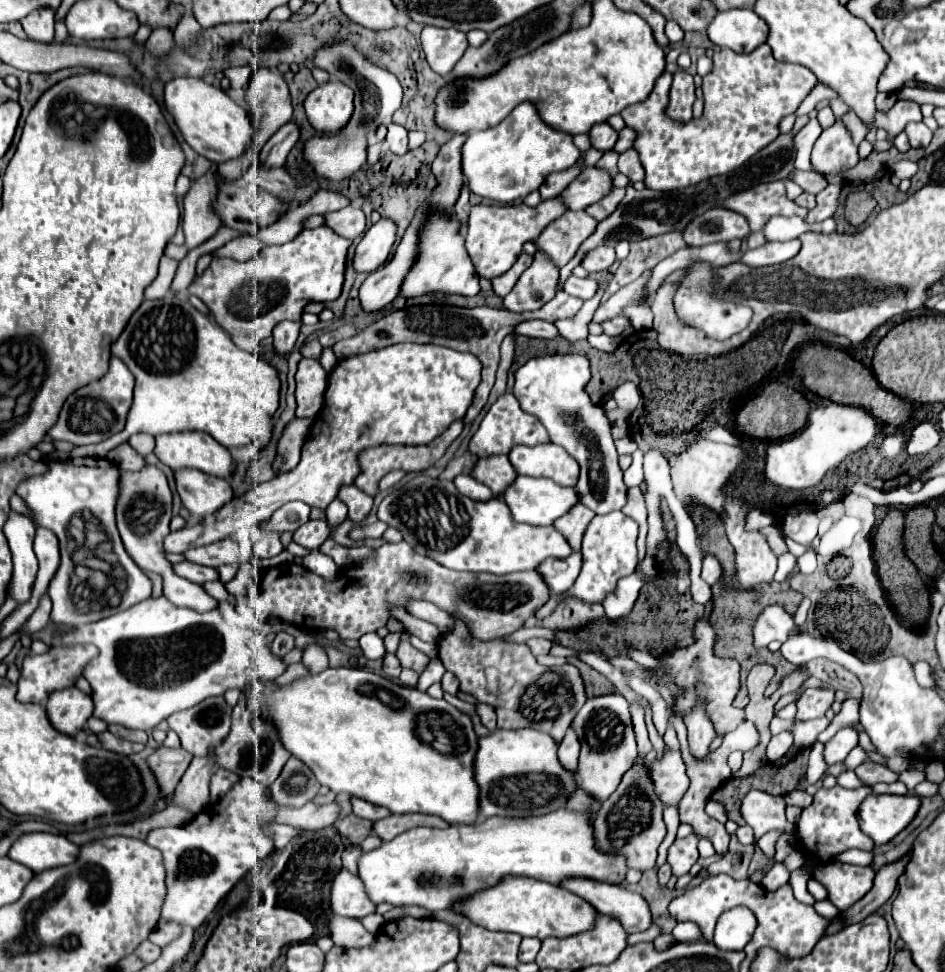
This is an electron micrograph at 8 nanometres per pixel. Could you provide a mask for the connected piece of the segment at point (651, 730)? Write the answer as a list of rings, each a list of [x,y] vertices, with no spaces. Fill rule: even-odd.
[[[648,705],[645,713],[645,722],[648,730],[649,739],[653,745],[653,749],[656,751],[656,759],[661,759],[663,757],[663,749],[665,743],[663,738],[659,736],[653,721],[652,721],[652,709],[651,705]]]

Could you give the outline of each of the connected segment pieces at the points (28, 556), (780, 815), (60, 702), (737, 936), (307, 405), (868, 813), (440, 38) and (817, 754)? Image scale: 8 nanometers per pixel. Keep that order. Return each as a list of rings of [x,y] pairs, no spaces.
[[[12,511],[8,523],[4,525],[4,535],[14,557],[14,575],[8,593],[16,601],[16,607],[20,607],[32,597],[32,583],[38,571],[38,559],[32,549],[34,523],[28,517]]]
[[[750,791],[742,801],[742,817],[754,829],[754,843],[772,829],[786,829],[794,835],[794,825],[786,821],[784,797],[772,797],[762,791]]]
[[[78,687],[54,691],[46,703],[50,723],[56,725],[60,733],[66,733],[70,737],[76,737],[84,729],[92,711],[94,705],[90,695],[84,695]]]
[[[734,907],[720,915],[714,931],[714,945],[724,951],[742,951],[750,941],[756,925],[756,915],[748,907]]]
[[[302,359],[296,373],[296,415],[316,417],[324,407],[328,375],[316,359]]]
[[[870,793],[858,811],[860,829],[874,841],[874,845],[884,845],[914,819],[918,807],[920,799],[916,795],[900,797]]]
[[[430,25],[424,27],[420,35],[420,43],[424,49],[426,61],[442,77],[448,77],[448,73],[454,69],[454,65],[468,49],[468,41],[464,33],[456,29],[442,29],[442,27],[430,27]]]
[[[814,743],[812,745],[812,753],[810,753],[810,763],[808,763],[808,771],[804,777],[804,787],[814,785],[818,779],[822,779],[822,775],[826,775],[826,761],[824,761],[824,745],[822,743]]]

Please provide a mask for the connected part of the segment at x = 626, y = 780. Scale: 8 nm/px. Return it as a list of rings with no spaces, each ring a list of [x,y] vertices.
[[[636,765],[628,769],[622,777],[618,789],[602,803],[602,809],[594,821],[596,831],[596,847],[600,851],[614,851],[628,859],[628,869],[648,871],[656,863],[656,851],[666,837],[666,825],[662,821],[664,805],[654,795],[652,781],[648,777],[646,767]]]

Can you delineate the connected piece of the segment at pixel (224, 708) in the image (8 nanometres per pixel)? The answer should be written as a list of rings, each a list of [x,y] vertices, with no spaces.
[[[222,695],[208,697],[190,709],[170,715],[166,721],[178,733],[188,753],[204,757],[210,745],[226,739],[232,723],[232,707],[228,707]]]

